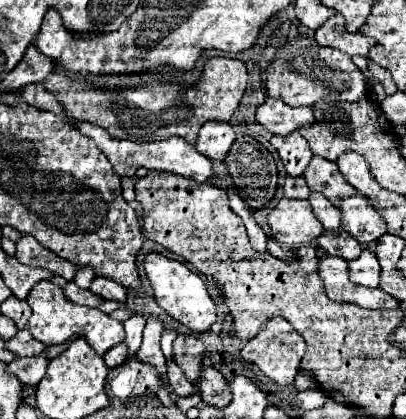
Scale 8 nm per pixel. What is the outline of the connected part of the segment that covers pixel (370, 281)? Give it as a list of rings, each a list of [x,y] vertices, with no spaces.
[[[363,250],[361,256],[353,262],[349,262],[349,278],[353,284],[377,288],[379,286],[379,260],[371,250]]]

